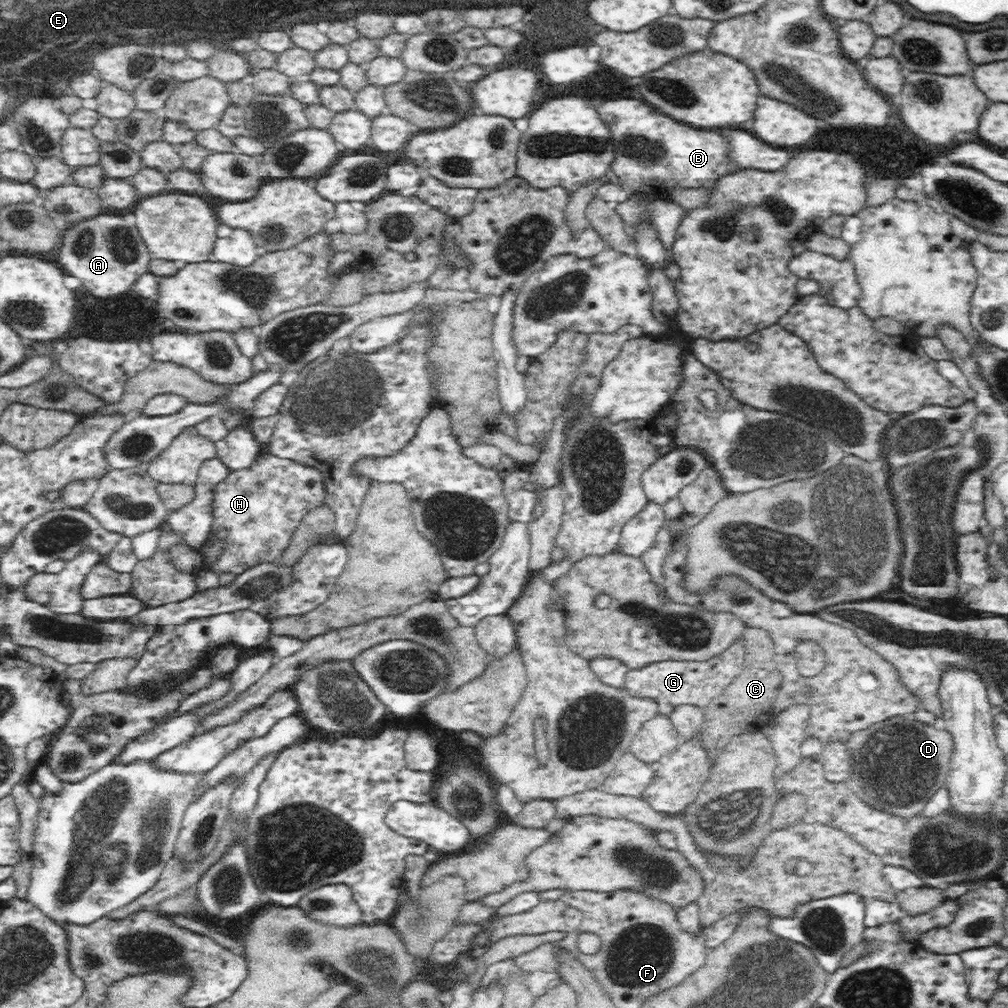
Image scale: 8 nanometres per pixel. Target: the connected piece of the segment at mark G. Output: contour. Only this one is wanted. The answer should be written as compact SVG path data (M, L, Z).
M741 641L729 646L722 654L704 662L666 661L646 668L629 670L624 690L630 697L652 699L658 715L669 717L679 706L690 705L704 709L739 676L744 666L744 645Z

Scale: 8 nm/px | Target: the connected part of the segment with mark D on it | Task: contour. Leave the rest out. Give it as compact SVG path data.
M903 715L887 718L867 729L852 733L846 742L852 752L851 782L861 788L862 800L870 808L900 817L906 822L920 815L932 795L945 786L945 777L949 774L956 746L952 733L942 725L936 727Z

